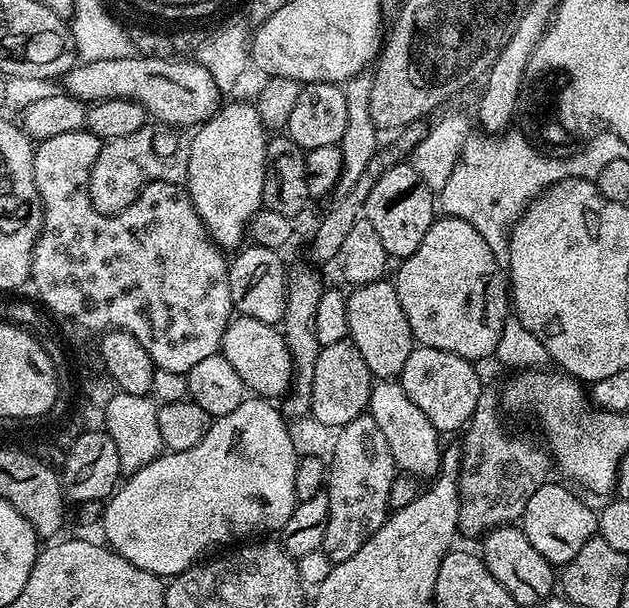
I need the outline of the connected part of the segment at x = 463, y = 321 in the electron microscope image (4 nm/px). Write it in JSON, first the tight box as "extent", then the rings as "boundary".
{"extent":[393,216,512,363],"boundary":[[[439,216],[432,227],[428,227],[428,235],[424,235],[420,247],[416,247],[412,255],[401,258],[399,265],[402,266],[398,269],[398,277],[393,278],[394,289],[398,293],[400,307],[404,307],[404,315],[408,315],[408,327],[412,327],[412,335],[418,345],[452,351],[452,355],[460,355],[465,361],[475,363],[481,363],[485,357],[493,358],[512,302],[503,262],[496,259],[492,247],[484,243],[484,235],[480,235],[472,223],[459,217]]]}

